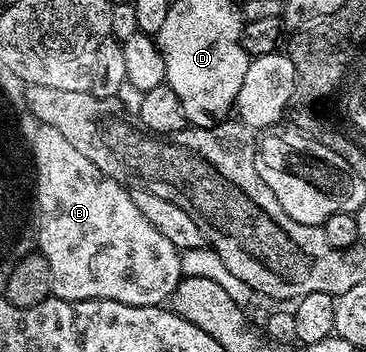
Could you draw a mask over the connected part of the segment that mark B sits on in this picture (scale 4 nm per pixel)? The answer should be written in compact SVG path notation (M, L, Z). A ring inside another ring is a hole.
M40 126L35 132L35 152L32 154L33 159L37 161L37 166L41 166L41 218L36 224L37 242L36 249L45 257L47 264L51 264L51 288L53 289L52 297L62 298L68 302L86 302L92 298L102 298L103 300L115 300L119 304L131 304L132 306L160 306L168 303L172 299L175 288L181 283L183 277L181 272L181 251L171 240L163 236L155 228L151 221L147 220L135 206L131 193L122 183L117 182L114 178L109 178L83 152L78 152L71 145L71 140L59 132L59 128L50 126Z

